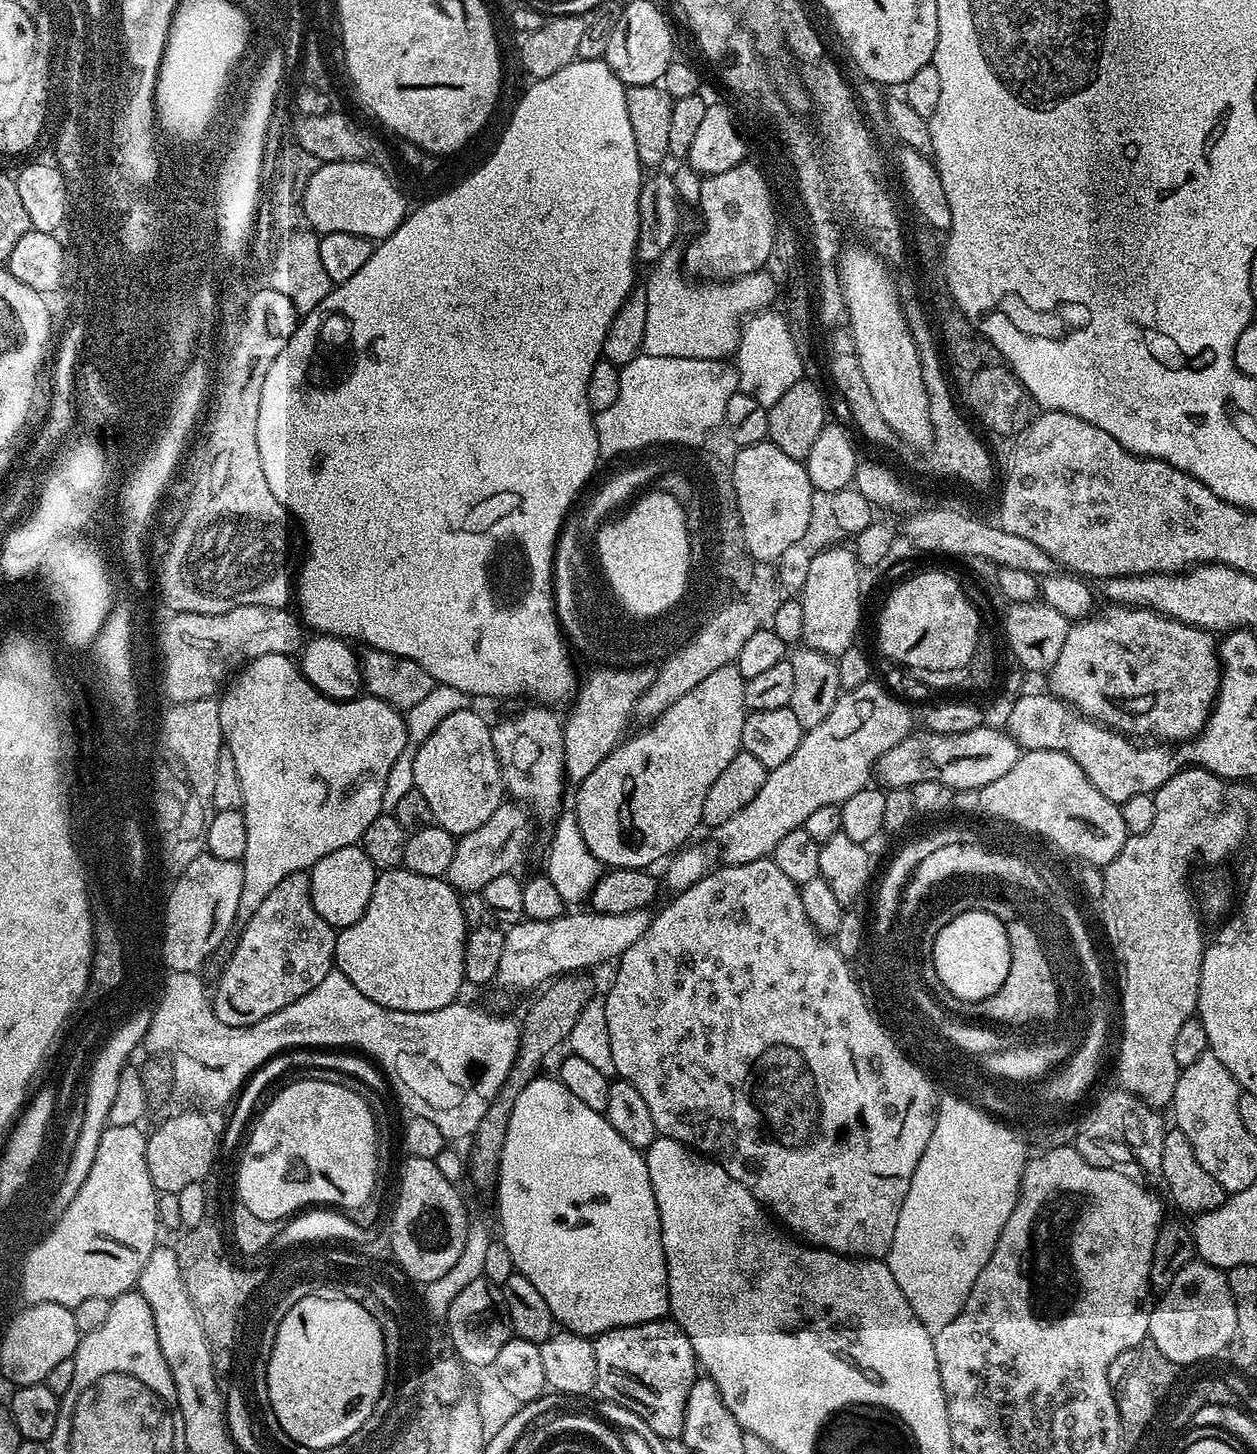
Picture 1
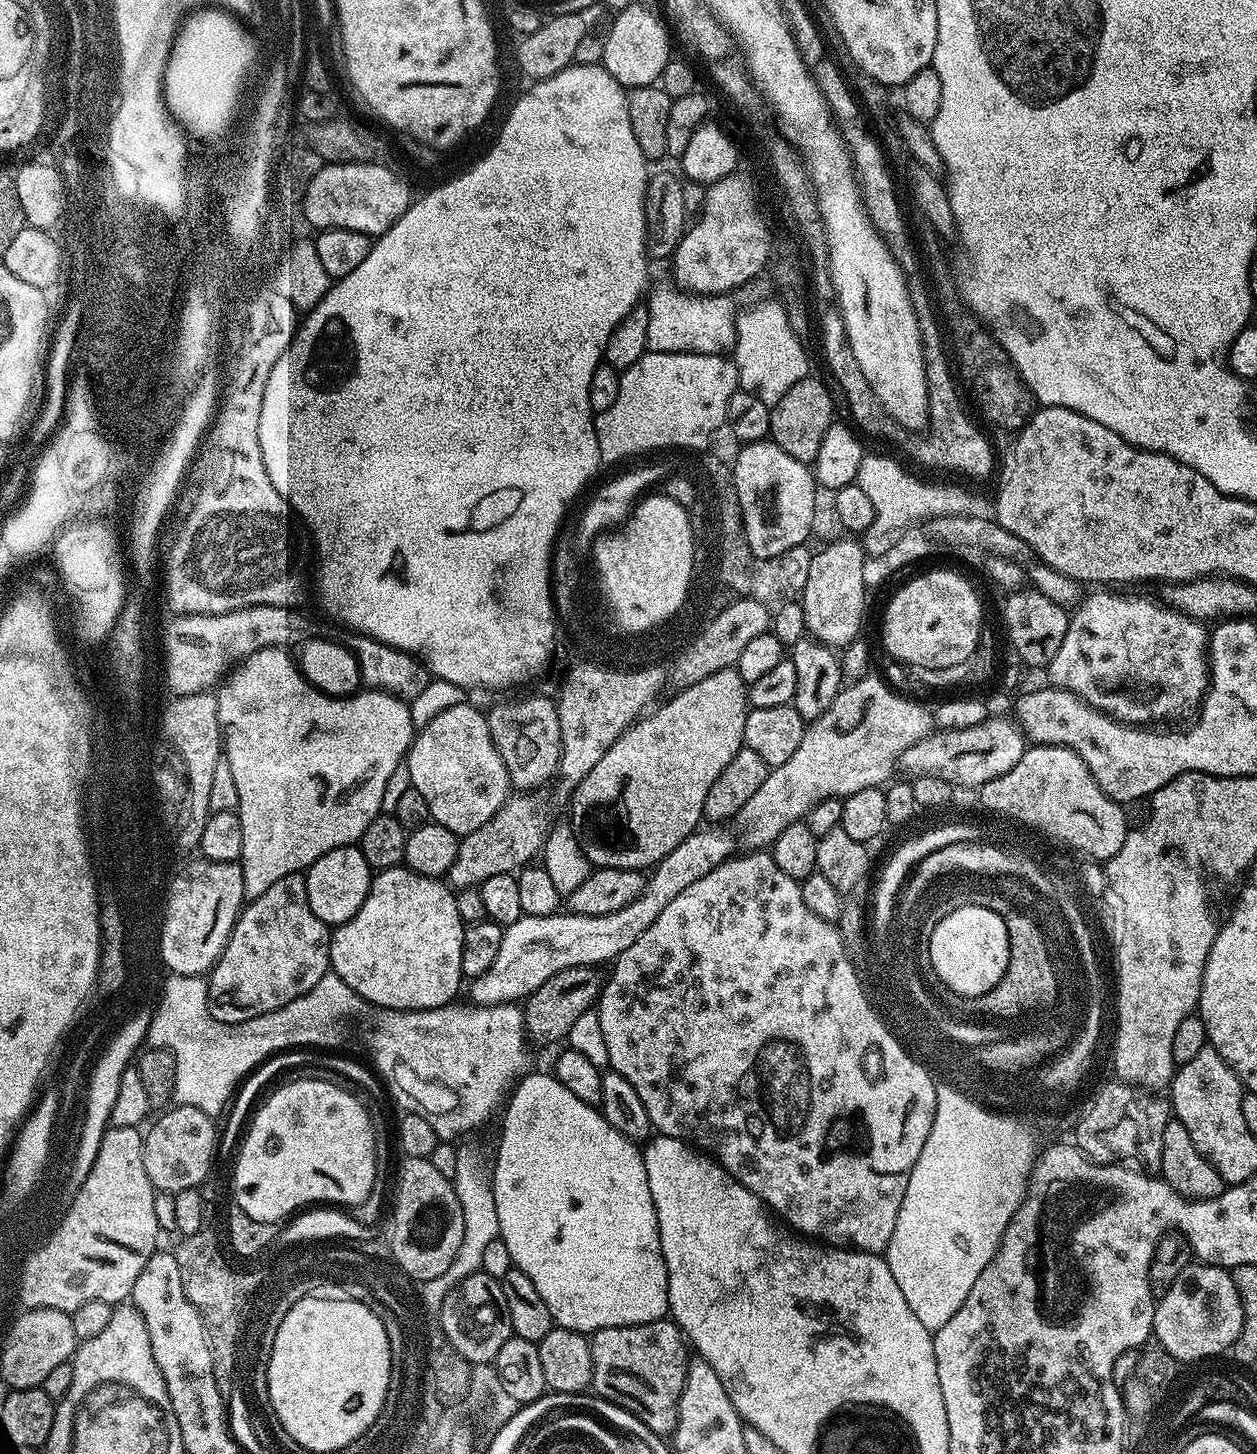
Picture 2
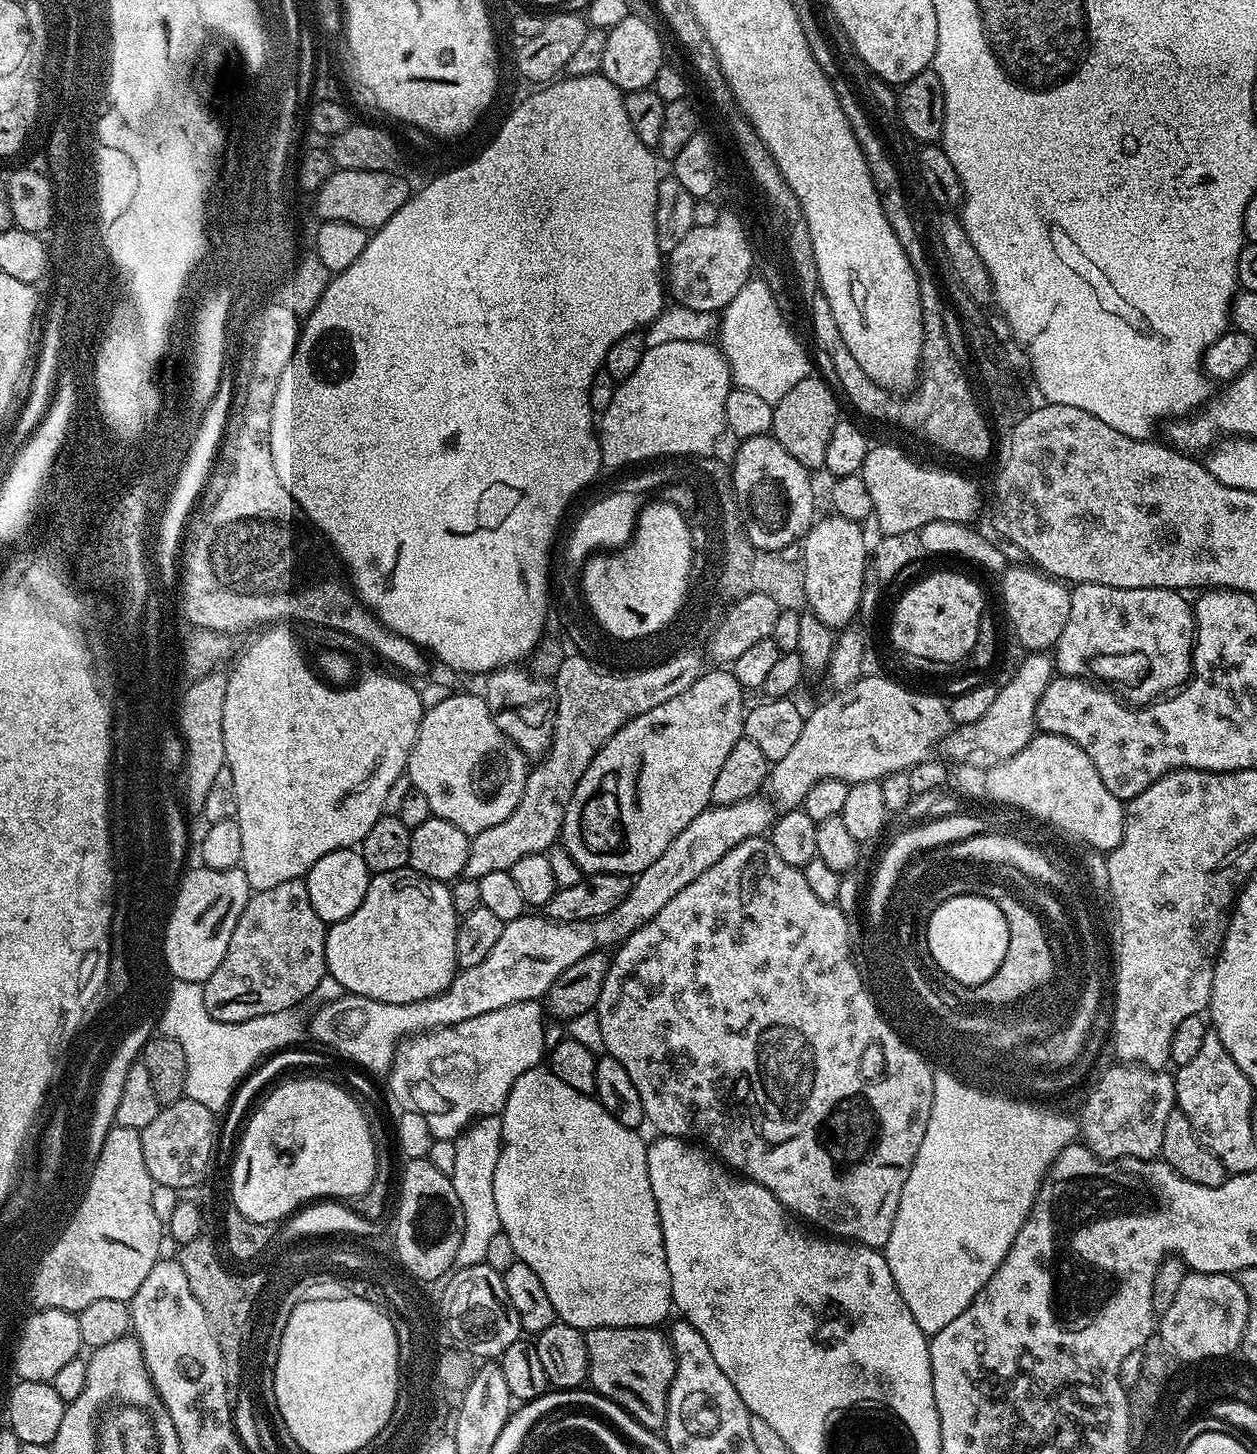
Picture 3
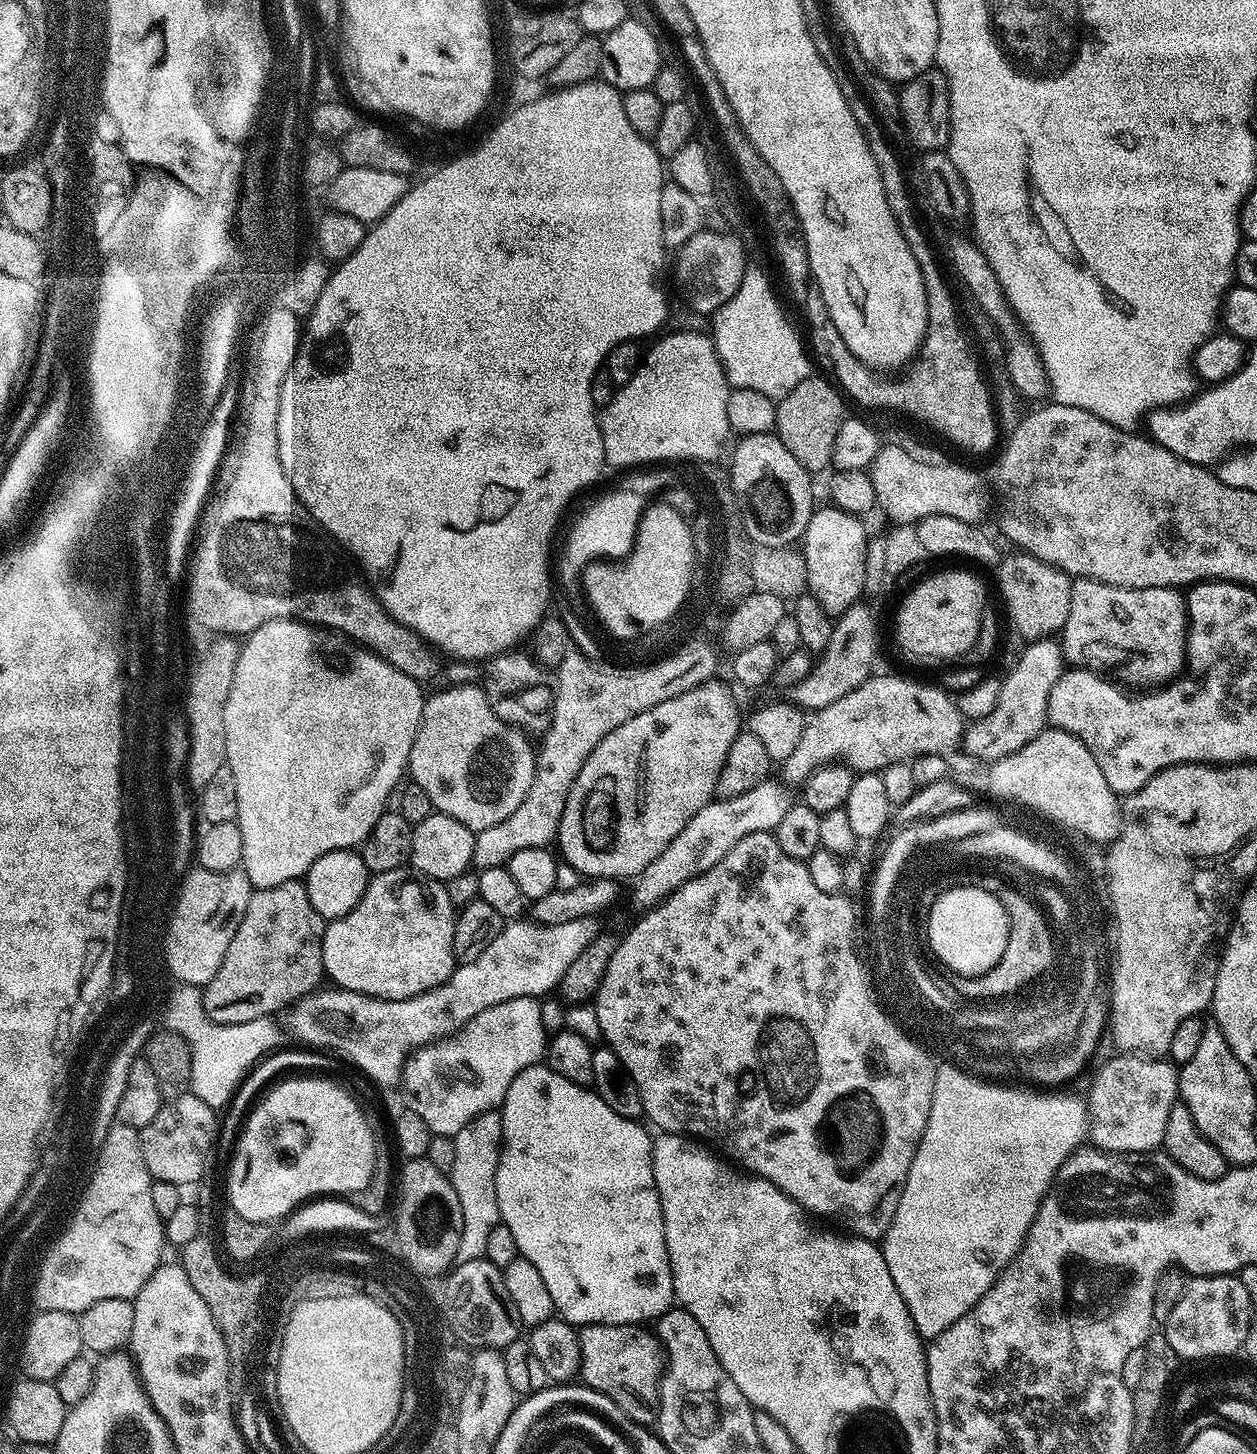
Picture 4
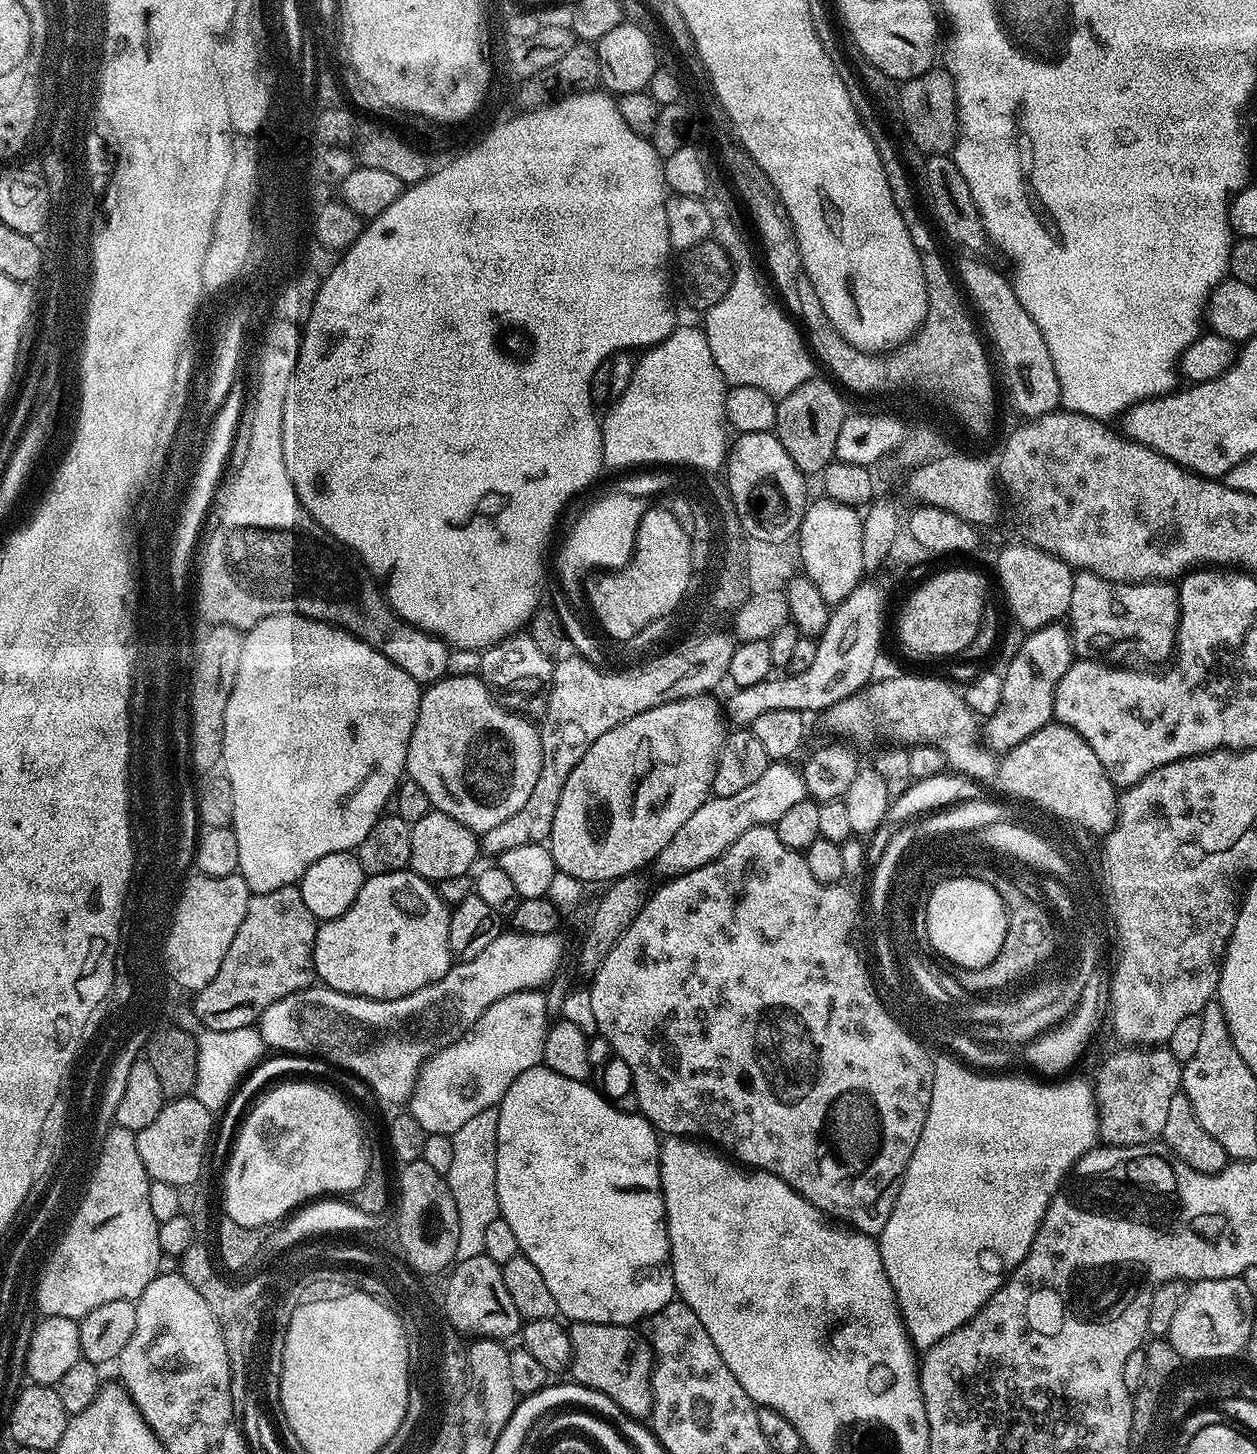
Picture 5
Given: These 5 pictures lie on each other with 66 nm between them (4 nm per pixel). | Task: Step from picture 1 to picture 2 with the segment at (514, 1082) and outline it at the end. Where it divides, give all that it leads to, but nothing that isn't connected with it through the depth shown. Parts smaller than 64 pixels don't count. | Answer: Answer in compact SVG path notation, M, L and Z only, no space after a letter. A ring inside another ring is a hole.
M583 964L558 970L554 978L546 978L546 982L542 982L542 986L538 986L538 990L527 997L524 1008L524 1023L531 1039L541 1040L544 1044L552 1044L555 1040L563 1041L577 1018L597 1007L605 982L605 977L600 976L600 972L599 967Z

